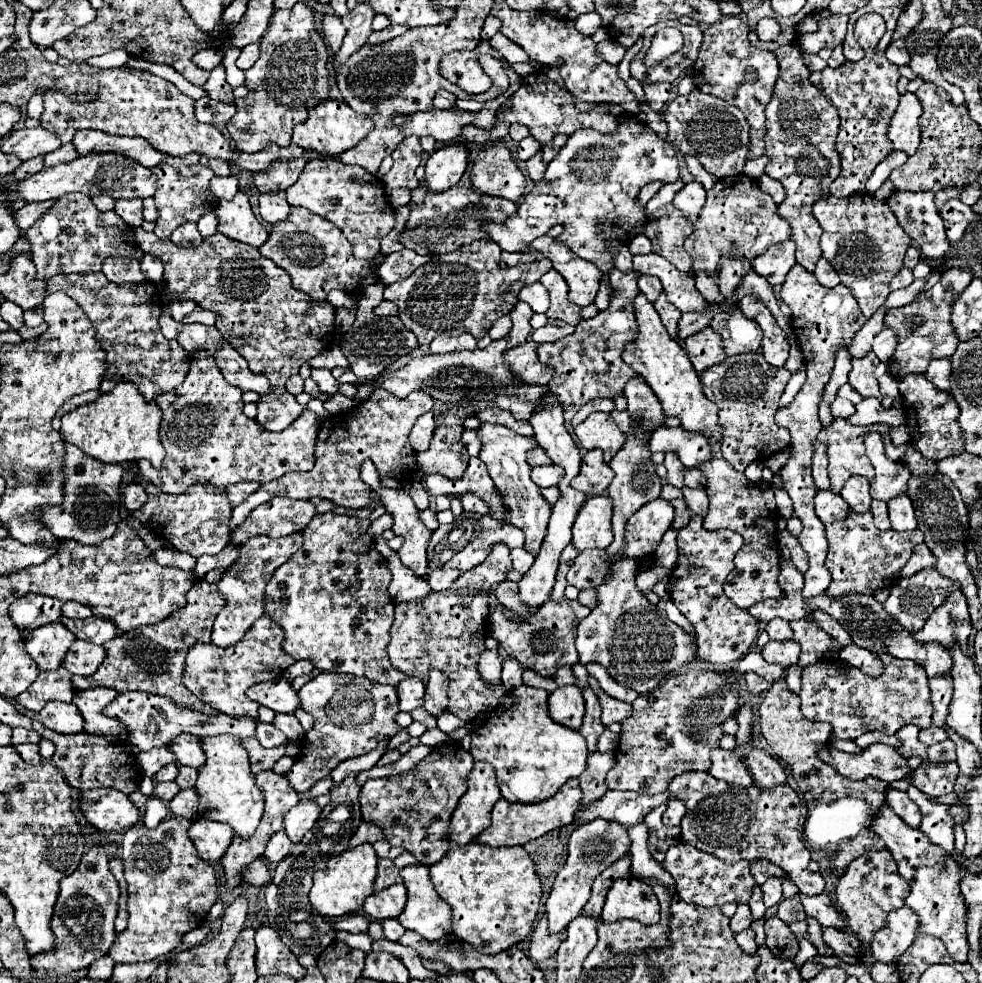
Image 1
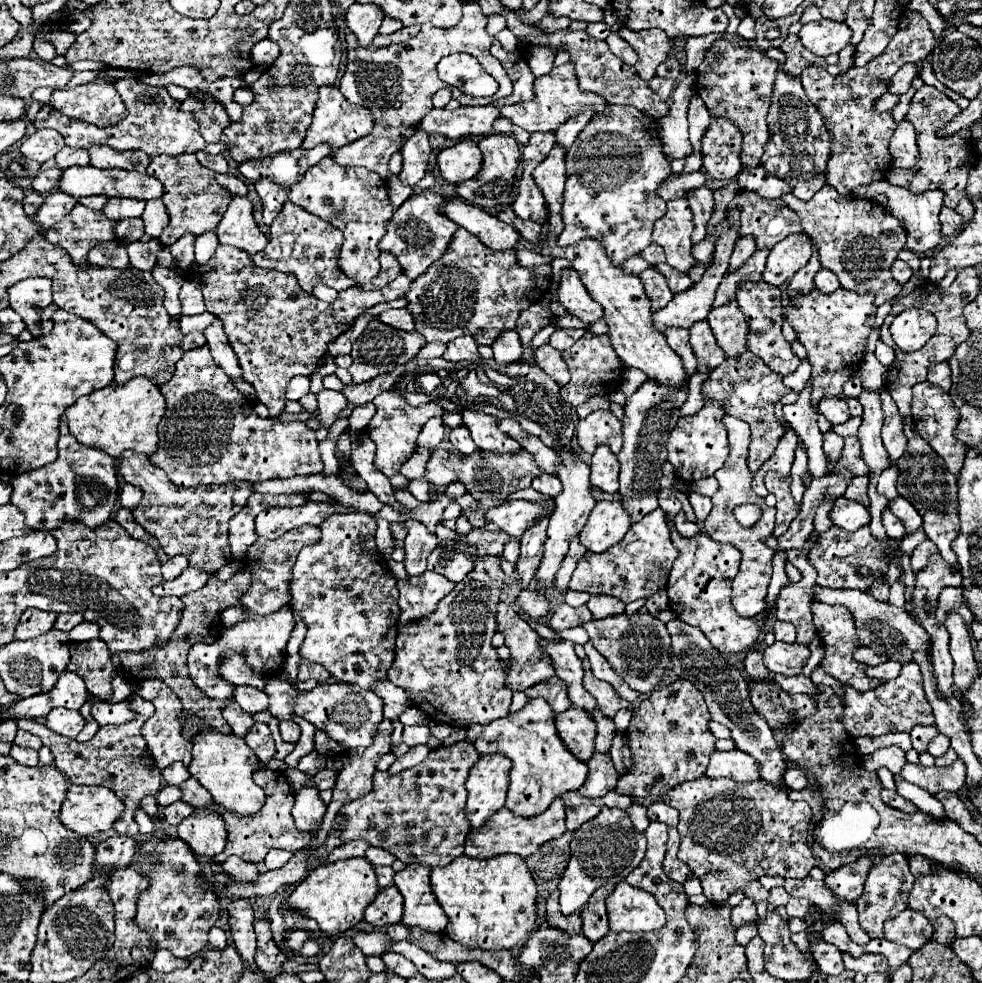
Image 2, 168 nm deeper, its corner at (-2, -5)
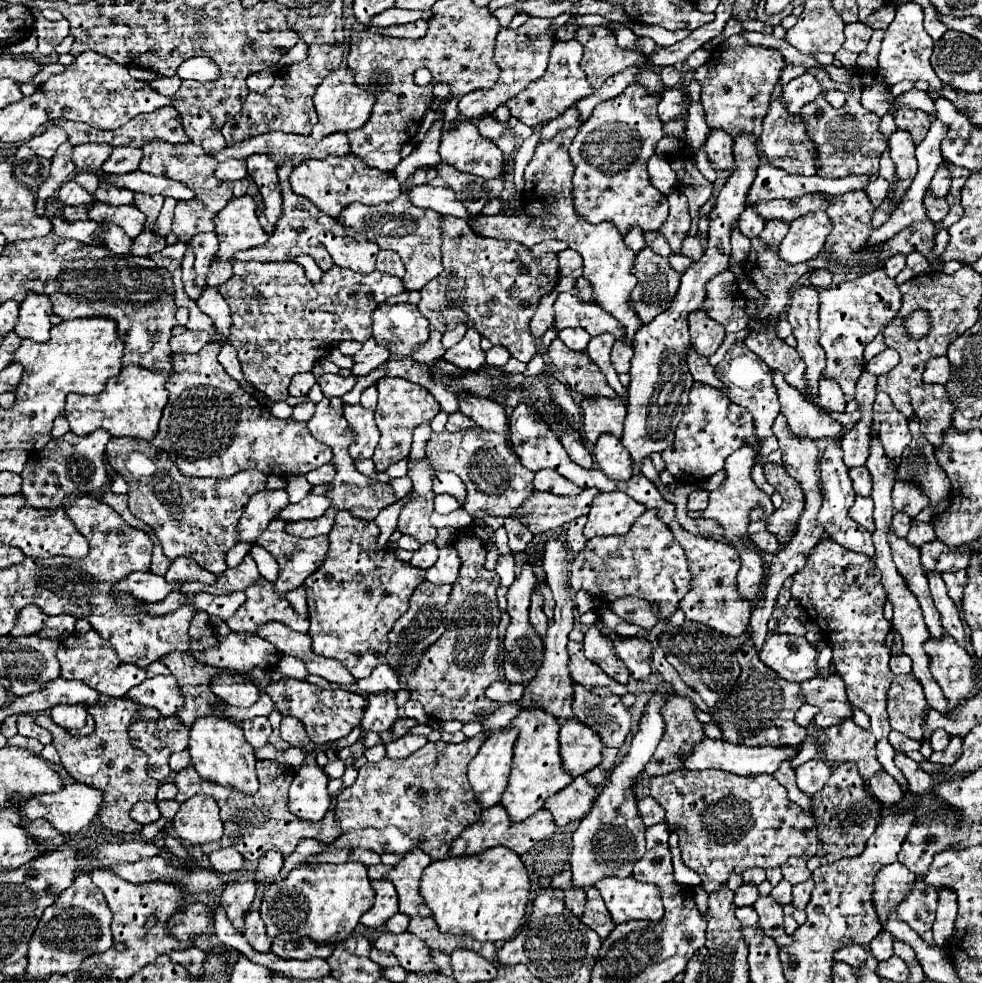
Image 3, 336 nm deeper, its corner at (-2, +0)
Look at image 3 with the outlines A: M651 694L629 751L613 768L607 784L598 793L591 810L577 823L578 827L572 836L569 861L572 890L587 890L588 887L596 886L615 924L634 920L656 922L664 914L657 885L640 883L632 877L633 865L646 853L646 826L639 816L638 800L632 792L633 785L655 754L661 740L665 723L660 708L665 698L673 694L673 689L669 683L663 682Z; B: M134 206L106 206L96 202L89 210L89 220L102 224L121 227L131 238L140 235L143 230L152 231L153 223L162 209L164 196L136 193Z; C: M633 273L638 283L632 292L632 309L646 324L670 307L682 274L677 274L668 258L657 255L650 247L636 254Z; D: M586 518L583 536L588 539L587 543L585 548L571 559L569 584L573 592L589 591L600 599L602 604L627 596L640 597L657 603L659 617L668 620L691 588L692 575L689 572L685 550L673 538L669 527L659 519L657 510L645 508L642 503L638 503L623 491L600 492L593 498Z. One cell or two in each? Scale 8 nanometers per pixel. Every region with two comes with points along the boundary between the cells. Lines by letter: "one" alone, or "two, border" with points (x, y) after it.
A: two, border (631, 876), (625, 878), (607, 876), (596, 885)
B: two, border (134, 206), (145, 216), (144, 229)
C: one
D: two, border (646, 508), (624, 534), (593, 536), (588, 540)

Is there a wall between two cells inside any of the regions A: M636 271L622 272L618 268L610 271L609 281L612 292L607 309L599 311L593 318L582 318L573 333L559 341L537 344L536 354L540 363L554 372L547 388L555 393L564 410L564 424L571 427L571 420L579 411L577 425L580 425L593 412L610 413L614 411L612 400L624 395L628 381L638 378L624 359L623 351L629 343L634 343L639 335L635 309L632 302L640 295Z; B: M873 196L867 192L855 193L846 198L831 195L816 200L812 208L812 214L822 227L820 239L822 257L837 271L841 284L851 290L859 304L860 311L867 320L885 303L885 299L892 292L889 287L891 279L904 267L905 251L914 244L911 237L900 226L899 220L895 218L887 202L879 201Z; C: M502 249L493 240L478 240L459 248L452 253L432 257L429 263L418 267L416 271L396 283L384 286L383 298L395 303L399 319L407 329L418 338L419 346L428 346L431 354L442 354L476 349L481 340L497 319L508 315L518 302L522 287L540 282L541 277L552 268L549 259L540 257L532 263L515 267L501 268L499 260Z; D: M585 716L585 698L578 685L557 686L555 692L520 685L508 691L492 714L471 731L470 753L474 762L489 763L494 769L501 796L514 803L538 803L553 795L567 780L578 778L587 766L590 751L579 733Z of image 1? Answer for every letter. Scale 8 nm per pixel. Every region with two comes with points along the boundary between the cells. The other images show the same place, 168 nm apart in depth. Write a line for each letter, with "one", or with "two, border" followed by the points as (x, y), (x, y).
A: two, border (611, 400), (605, 397), (594, 398), (578, 410)
B: one
C: two, border (477, 340), (469, 332), (456, 335), (442, 333), (438, 334), (428, 345)
D: two, border (549, 693), (547, 698), (548, 714), (556, 722), (578, 730)

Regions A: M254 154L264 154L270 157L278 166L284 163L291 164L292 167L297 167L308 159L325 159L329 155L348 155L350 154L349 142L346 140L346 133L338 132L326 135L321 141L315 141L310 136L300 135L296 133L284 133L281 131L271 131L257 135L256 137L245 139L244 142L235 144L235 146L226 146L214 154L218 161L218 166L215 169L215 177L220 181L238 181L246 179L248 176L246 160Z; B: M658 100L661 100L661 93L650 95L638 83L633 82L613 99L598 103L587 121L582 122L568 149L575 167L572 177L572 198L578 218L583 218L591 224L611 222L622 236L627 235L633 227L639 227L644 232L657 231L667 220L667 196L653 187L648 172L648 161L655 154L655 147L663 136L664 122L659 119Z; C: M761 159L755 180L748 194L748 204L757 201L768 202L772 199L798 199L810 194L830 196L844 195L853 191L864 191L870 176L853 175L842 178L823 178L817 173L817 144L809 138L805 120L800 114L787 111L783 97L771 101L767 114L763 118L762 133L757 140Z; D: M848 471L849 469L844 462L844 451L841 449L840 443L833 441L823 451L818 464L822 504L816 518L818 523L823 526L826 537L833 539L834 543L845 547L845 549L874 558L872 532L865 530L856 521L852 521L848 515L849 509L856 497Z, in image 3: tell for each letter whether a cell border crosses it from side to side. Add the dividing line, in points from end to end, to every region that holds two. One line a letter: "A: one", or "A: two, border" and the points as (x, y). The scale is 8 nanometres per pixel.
A: two, border (245, 161), (228, 158), (218, 162)
B: one
C: two, border (762, 160), (768, 161), (787, 172), (807, 176), (815, 174)
D: one

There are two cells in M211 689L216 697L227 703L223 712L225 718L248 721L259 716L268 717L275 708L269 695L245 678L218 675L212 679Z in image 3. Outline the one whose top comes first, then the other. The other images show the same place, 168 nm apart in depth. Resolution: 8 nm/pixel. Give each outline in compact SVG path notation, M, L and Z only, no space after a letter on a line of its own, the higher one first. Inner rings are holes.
M230 674L215 676L211 681L211 689L227 706L247 708L259 701L262 690L250 680L233 677Z
M263 691L261 697L259 697L259 701L251 705L251 707L240 708L227 706L223 713L225 718L233 717L240 721L248 721L259 716L268 717L271 711L273 711L273 708L275 708L275 706L272 699Z

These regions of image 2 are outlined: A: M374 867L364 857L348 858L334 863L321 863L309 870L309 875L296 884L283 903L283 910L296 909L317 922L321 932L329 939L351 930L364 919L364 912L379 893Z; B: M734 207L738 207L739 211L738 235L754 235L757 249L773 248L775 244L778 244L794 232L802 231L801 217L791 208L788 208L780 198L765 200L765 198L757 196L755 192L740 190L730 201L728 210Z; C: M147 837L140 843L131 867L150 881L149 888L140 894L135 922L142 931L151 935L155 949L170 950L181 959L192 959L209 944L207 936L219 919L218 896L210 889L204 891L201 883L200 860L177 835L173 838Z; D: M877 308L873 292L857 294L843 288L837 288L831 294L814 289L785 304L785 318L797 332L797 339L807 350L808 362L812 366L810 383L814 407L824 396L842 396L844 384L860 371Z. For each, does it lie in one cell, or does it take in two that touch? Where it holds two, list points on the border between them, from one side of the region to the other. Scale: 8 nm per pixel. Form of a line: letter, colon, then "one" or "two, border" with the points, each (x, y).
A: one
B: one
C: one
D: one

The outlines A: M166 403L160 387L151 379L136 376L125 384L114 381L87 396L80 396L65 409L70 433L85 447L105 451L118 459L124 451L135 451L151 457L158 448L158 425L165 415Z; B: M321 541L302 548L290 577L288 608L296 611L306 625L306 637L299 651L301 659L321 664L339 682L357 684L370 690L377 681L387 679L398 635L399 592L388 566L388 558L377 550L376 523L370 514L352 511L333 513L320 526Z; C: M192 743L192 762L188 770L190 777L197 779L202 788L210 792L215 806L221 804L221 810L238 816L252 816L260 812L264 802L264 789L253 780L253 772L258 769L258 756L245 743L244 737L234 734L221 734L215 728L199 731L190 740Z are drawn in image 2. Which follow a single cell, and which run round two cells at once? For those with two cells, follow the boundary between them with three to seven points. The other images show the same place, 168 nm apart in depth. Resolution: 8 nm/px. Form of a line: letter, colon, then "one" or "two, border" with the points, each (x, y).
A: one
B: one
C: one

